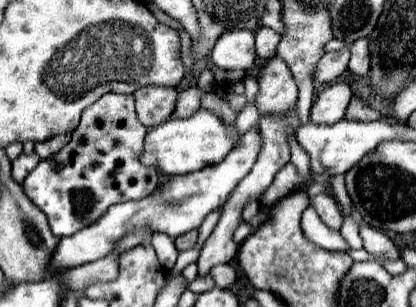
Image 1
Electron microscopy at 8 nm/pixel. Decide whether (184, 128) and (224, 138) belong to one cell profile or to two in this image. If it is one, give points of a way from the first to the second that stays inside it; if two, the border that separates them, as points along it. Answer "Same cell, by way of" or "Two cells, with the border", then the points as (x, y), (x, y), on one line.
Same cell, by way of (205, 126)

